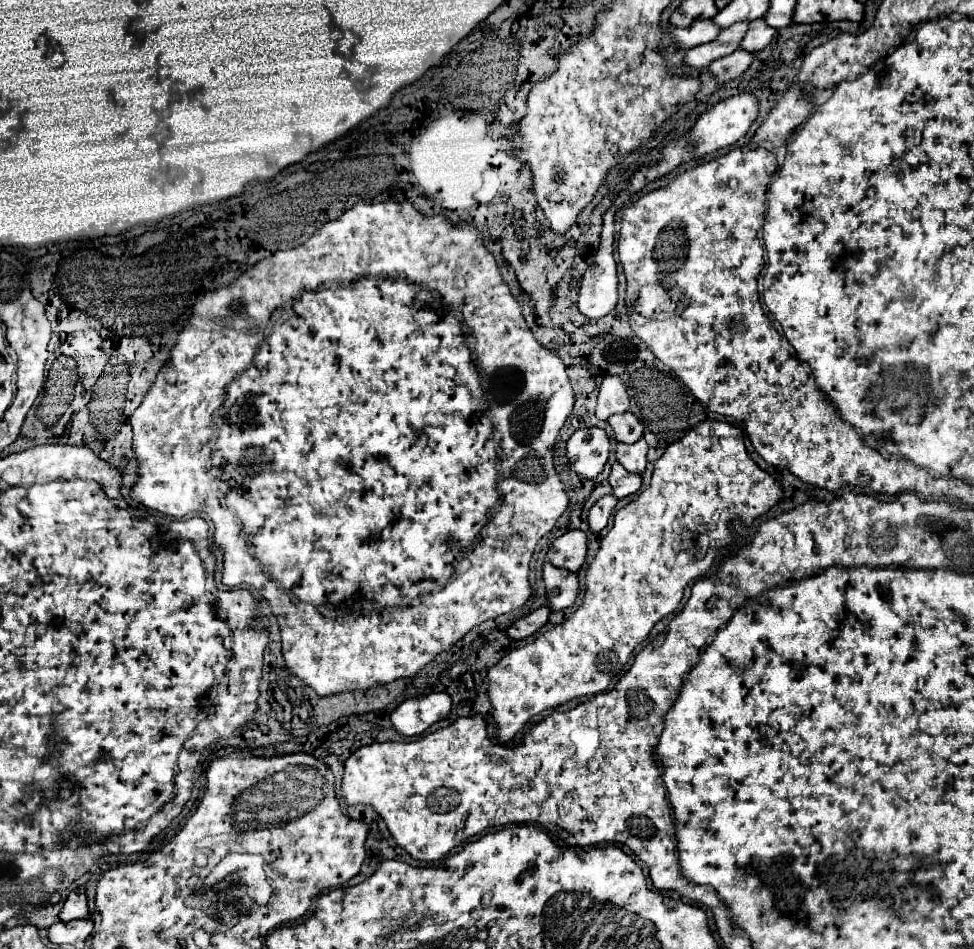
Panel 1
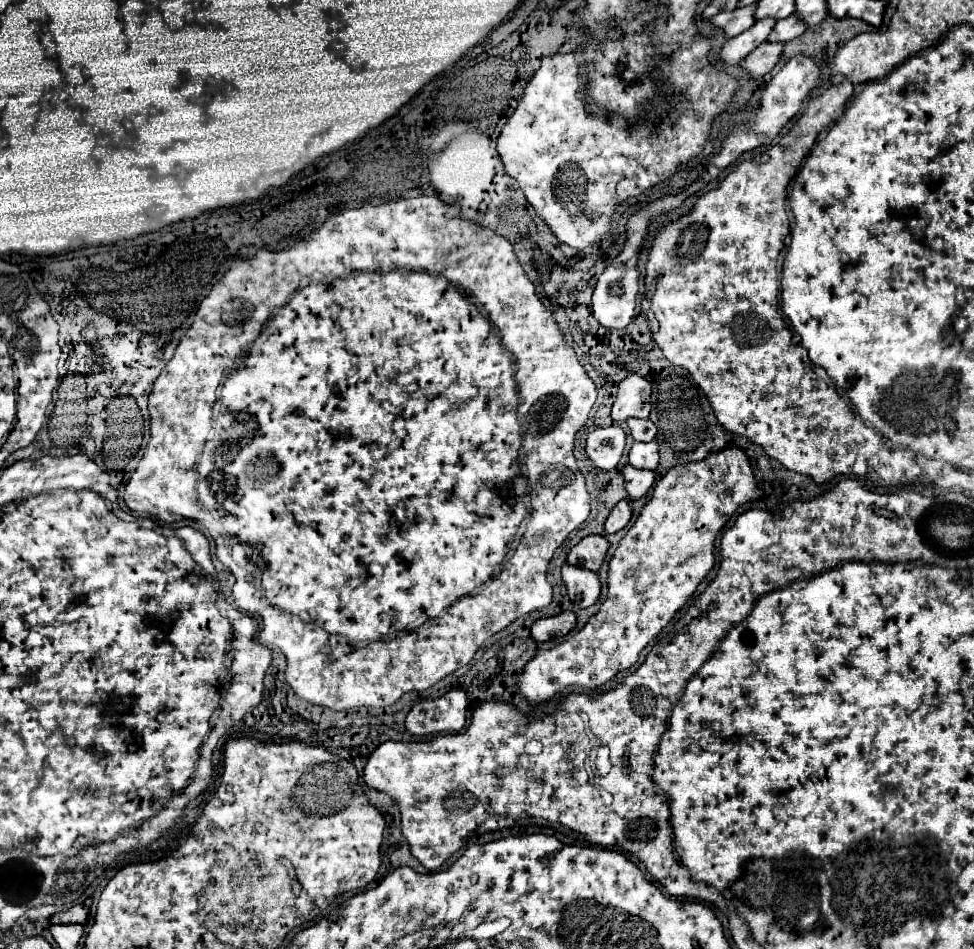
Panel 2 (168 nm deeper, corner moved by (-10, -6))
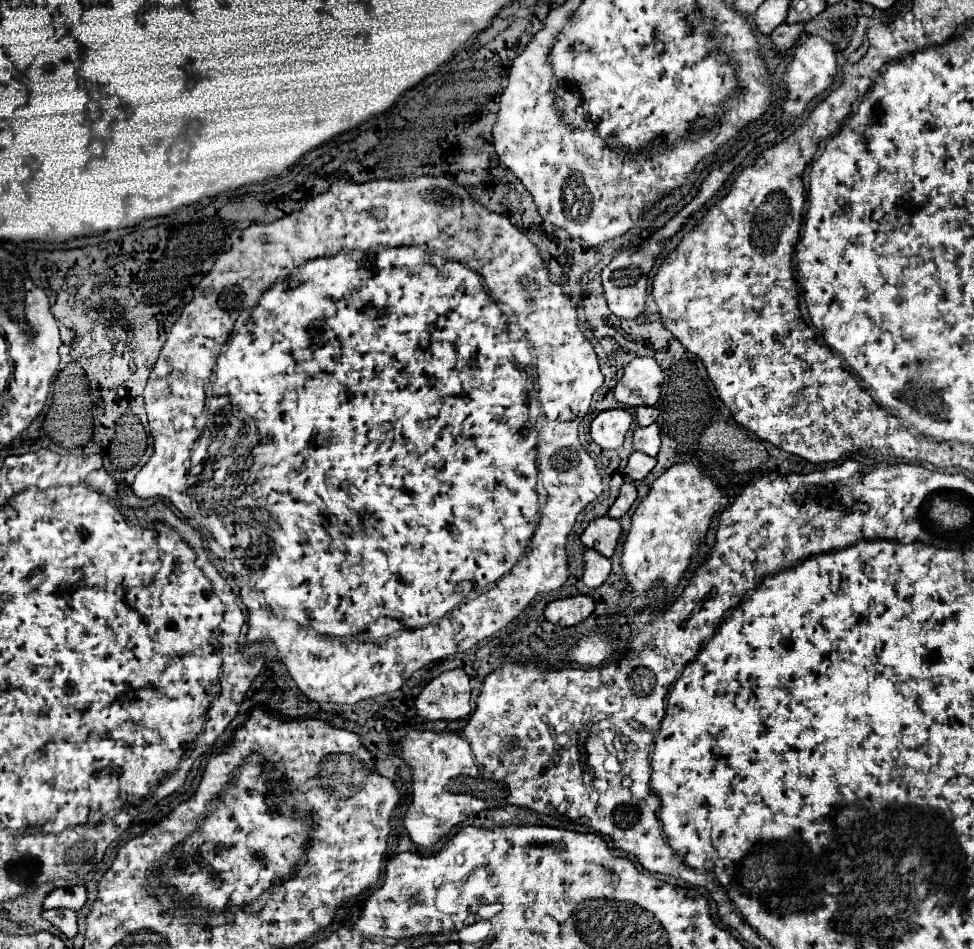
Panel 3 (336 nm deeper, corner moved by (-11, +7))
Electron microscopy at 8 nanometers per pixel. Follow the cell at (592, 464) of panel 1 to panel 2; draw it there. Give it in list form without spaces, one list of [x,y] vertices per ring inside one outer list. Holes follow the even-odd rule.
[[[617,425],[599,427],[587,437],[587,455],[603,471],[611,471],[617,467],[623,449],[625,449],[625,431]]]

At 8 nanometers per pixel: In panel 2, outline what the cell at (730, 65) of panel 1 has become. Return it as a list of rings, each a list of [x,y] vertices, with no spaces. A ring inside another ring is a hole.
[[[783,43],[759,45],[753,53],[749,53],[743,59],[743,67],[749,71],[749,75],[753,79],[759,79],[759,77],[769,73],[777,65],[777,61],[781,57],[781,51],[783,51]]]

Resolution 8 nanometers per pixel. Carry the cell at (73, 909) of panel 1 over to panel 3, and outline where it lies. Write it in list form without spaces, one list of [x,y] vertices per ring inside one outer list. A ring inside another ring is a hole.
[[[74,886],[74,888],[56,888],[48,894],[44,900],[44,910],[52,908],[70,908],[70,910],[80,910],[88,898],[86,886]]]

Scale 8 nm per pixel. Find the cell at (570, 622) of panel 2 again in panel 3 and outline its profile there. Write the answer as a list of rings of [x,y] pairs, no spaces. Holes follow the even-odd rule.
[[[572,596],[564,600],[554,600],[546,606],[544,616],[556,626],[574,626],[590,616],[594,610],[594,600],[590,596]]]

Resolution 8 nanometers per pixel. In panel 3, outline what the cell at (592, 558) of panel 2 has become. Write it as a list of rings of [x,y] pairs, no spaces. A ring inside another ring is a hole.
[[[602,516],[602,518],[594,518],[588,528],[582,532],[580,536],[580,542],[586,546],[586,548],[592,548],[596,552],[600,552],[602,556],[610,558],[614,554],[614,548],[616,548],[616,542],[618,542],[618,536],[620,536],[620,522],[614,520],[614,518],[608,518],[608,516]]]

